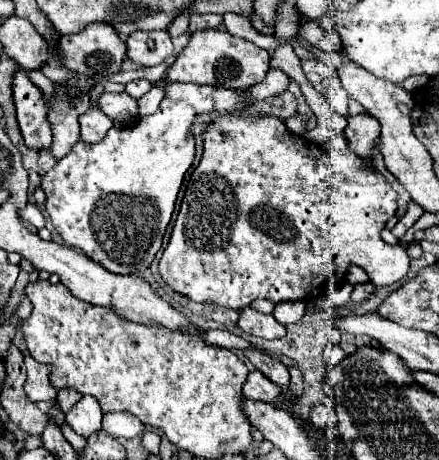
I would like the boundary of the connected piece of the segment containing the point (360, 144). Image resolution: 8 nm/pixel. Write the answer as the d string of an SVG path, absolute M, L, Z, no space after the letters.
M359 113L357 117L349 117L343 135L359 157L373 157L373 141L379 137L379 123L369 113Z

